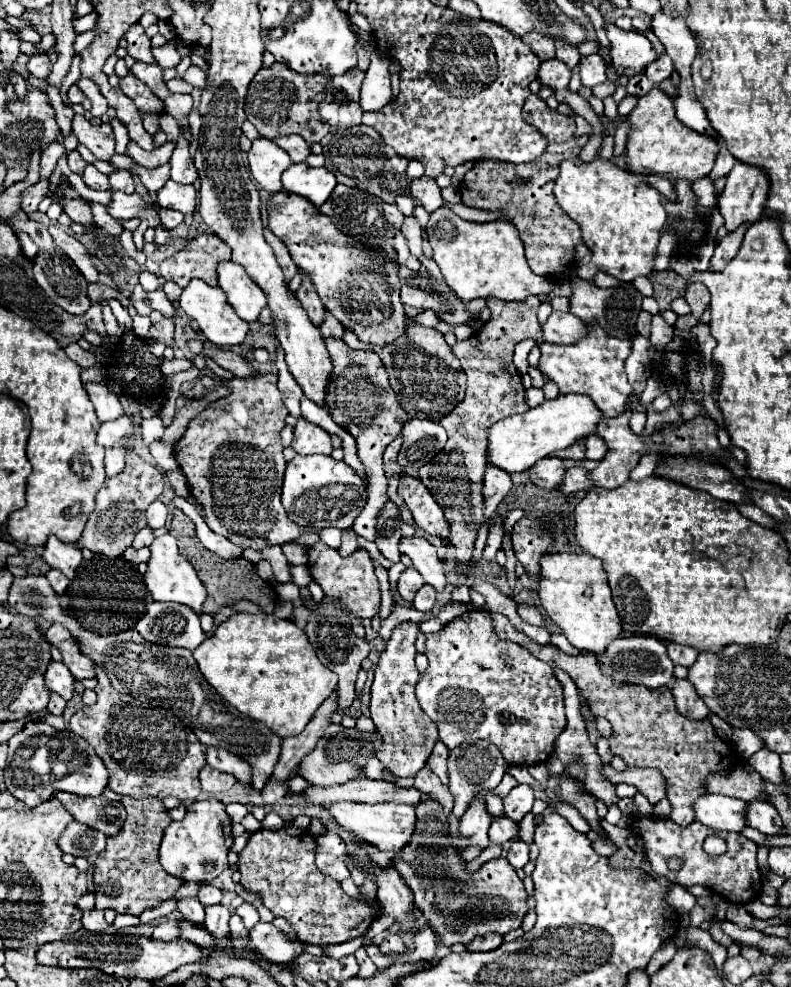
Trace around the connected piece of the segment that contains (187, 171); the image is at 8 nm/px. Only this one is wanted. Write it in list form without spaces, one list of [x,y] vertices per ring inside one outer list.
[[[179,137],[177,147],[175,147],[173,155],[171,155],[169,165],[171,165],[171,179],[173,179],[173,181],[187,185],[187,183],[193,183],[193,181],[197,179],[197,169],[195,169],[195,165],[193,165],[191,155],[189,155],[187,139]]]

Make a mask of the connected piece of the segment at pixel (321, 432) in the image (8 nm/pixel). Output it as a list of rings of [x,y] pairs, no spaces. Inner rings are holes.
[[[299,419],[293,433],[295,433],[295,437],[293,437],[291,447],[299,455],[309,455],[309,453],[331,455],[331,451],[333,451],[331,435],[325,429],[317,427],[317,425],[313,425],[313,423],[305,421],[305,419]]]

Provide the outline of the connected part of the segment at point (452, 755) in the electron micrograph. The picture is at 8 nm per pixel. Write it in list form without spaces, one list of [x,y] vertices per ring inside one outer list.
[[[477,741],[473,745],[459,745],[449,751],[447,759],[447,773],[449,773],[449,791],[455,797],[453,815],[461,817],[465,813],[465,807],[475,799],[477,791],[481,789],[493,789],[503,779],[503,773],[507,769],[507,763],[499,749],[487,741]]]

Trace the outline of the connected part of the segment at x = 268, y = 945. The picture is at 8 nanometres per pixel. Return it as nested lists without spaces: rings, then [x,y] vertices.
[[[271,923],[255,925],[249,931],[249,937],[253,939],[253,947],[257,947],[257,951],[265,955],[265,959],[281,965],[293,961],[305,949],[305,945],[299,939],[289,939]]]

